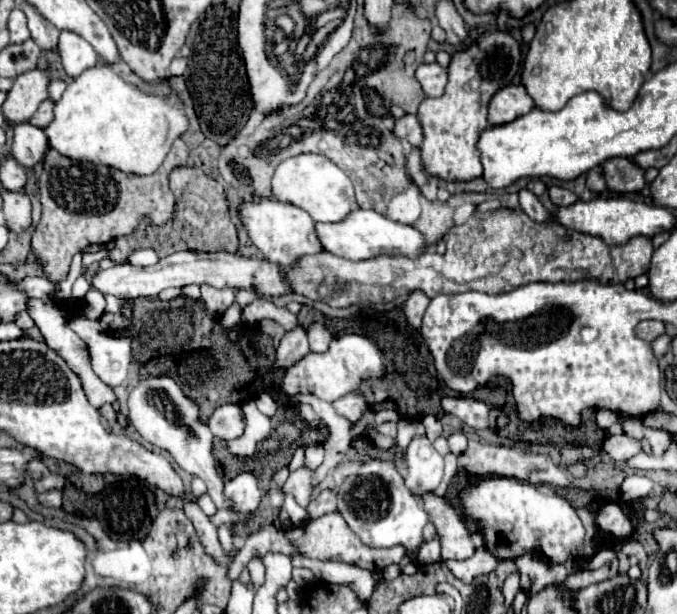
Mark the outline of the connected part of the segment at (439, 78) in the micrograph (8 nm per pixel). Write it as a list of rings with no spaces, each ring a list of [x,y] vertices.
[[[437,61],[435,63],[421,63],[415,71],[417,81],[427,97],[441,97],[447,85],[447,69],[443,69]]]

